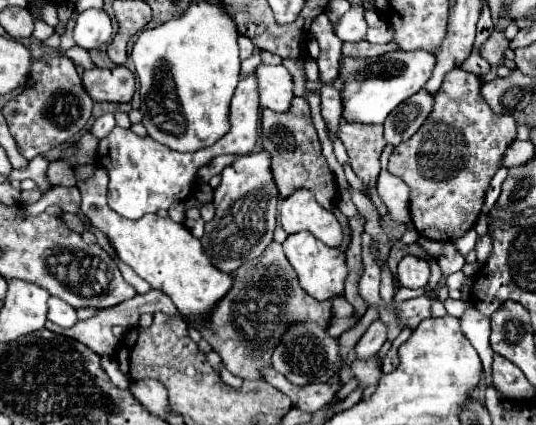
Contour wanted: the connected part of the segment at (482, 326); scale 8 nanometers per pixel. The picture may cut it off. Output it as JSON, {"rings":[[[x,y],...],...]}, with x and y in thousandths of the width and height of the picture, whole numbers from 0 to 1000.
{"rings":[[[873,729],[862,748],[862,772],[881,814],[892,828],[901,861],[901,885],[907,908],[922,908],[918,899],[918,849],[922,826],[914,809],[916,760],[914,748],[896,744],[892,729]]]}

